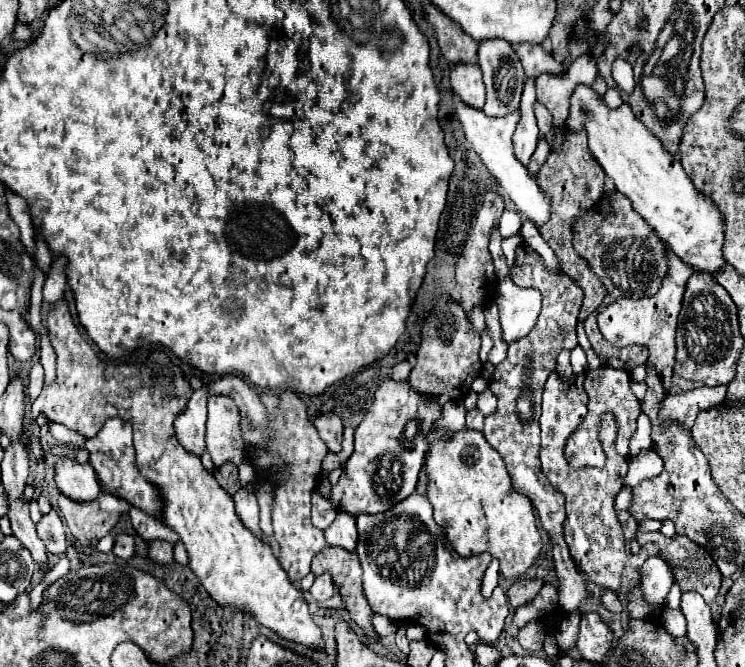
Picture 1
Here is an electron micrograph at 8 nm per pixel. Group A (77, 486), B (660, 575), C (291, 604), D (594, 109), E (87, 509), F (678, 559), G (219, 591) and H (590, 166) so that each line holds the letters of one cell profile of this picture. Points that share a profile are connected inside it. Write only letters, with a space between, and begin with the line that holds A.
A
B
C G
D
E
F
H

